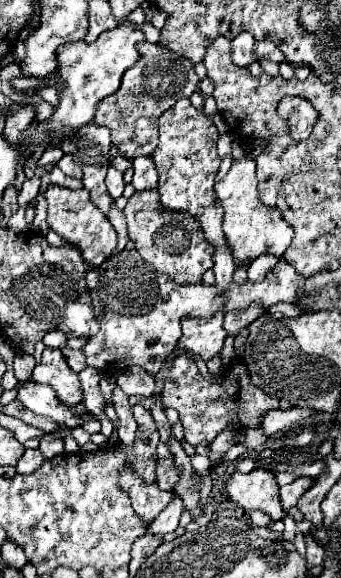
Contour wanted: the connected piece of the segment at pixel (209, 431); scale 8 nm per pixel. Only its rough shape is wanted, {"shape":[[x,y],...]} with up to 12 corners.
{"shape":[[177,355],[161,397],[193,447],[225,429],[255,429],[279,399],[245,365],[205,379]]}

